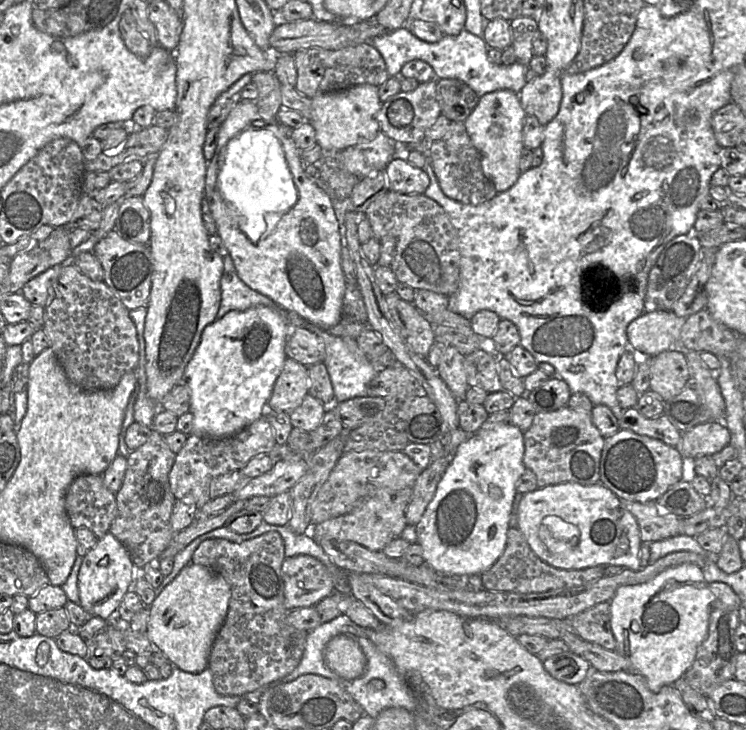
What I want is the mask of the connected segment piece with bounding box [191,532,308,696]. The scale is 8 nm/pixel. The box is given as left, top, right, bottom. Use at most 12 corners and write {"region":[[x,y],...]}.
{"region":[[278,532],[203,541],[229,608],[211,648],[216,691],[290,674],[308,631],[285,623]]}

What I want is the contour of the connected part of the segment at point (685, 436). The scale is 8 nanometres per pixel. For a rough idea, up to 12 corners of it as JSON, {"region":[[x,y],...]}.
{"region":[[723,421],[682,433],[676,448],[684,459],[720,452],[730,441]]}

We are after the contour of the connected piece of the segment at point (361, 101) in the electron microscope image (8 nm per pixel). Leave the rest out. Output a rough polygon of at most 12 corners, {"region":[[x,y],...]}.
{"region":[[378,86],[311,98],[324,152],[341,152],[380,131]]}

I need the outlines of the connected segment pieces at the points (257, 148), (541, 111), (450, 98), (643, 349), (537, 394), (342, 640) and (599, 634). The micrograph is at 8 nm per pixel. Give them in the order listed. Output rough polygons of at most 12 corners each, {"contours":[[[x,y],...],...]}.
{"contours":[[[238,100],[205,198],[237,275],[323,329],[346,280],[291,130]],[[561,72],[536,76],[519,93],[542,125],[557,115]],[[436,79],[441,114],[464,122],[480,96],[459,79]],[[644,312],[627,327],[629,345],[649,357],[680,348],[685,319]],[[556,377],[526,393],[537,413],[567,406],[567,383]],[[345,634],[324,651],[329,669],[345,680],[362,676],[366,656]],[[610,604],[572,616],[583,640],[616,651]]]}

